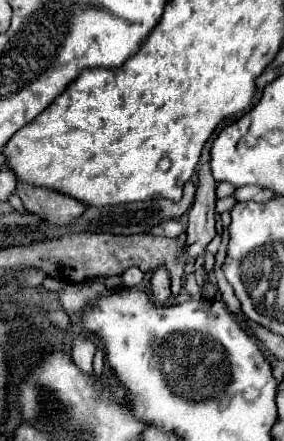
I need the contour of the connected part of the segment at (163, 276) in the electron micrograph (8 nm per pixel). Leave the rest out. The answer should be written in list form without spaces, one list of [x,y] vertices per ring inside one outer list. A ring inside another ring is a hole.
[[[159,265],[151,275],[151,289],[153,289],[153,301],[159,305],[165,305],[171,297],[171,281],[165,265]]]

